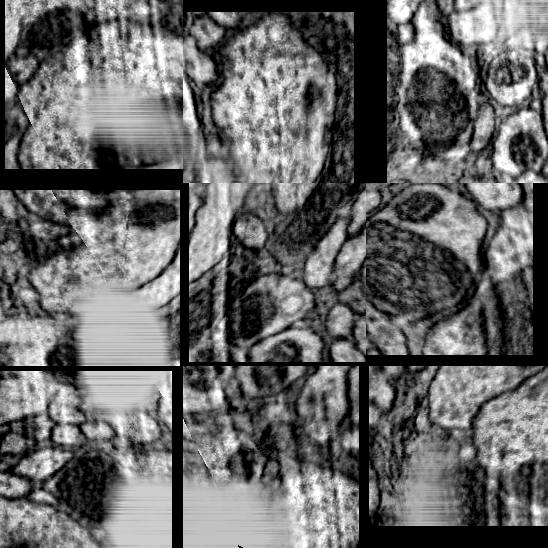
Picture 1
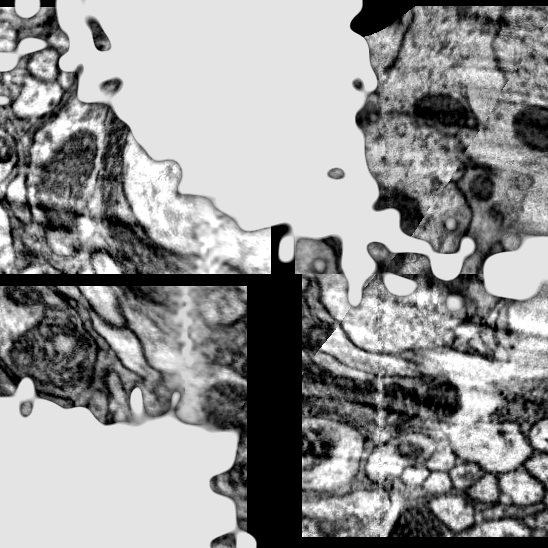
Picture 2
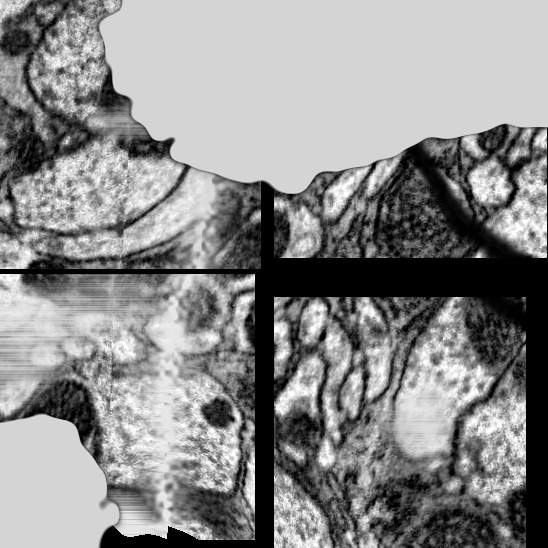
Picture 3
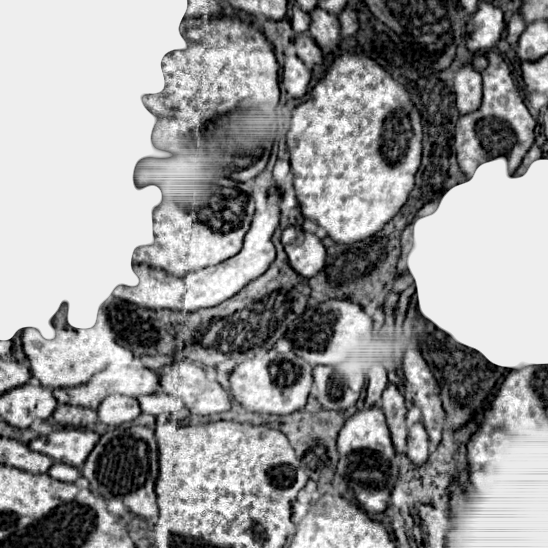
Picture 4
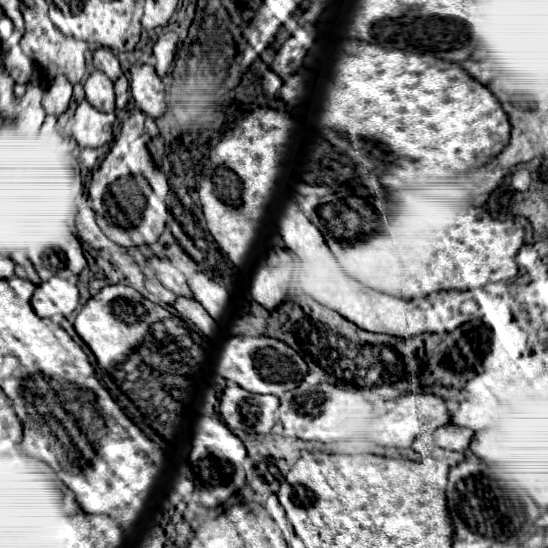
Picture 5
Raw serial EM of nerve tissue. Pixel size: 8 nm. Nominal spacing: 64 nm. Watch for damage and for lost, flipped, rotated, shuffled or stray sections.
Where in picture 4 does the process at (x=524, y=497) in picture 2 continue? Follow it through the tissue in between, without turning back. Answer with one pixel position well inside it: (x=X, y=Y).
(x=20, y=408)

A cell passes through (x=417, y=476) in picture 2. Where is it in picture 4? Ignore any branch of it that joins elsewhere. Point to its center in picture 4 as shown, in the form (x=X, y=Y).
(x=159, y=404)

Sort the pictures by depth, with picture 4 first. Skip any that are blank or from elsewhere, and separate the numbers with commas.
4, 5, 3, 1, 2

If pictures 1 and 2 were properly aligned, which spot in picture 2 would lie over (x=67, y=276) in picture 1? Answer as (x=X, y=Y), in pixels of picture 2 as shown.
(x=433, y=308)

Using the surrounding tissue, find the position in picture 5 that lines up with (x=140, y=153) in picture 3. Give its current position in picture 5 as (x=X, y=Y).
(x=374, y=227)

